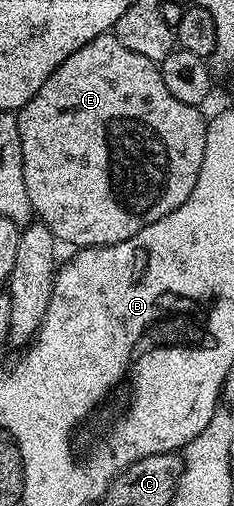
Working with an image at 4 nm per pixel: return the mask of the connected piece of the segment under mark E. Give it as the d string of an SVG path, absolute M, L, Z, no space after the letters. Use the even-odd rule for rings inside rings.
M114 32L102 33L97 39L85 43L45 83L41 83L41 91L29 99L23 108L18 110L19 134L21 135L21 155L25 167L25 187L29 191L29 199L34 216L55 236L56 242L74 247L98 247L101 245L116 245L149 227L149 223L157 223L165 215L177 211L185 199L193 191L197 179L201 175L201 159L205 159L205 135L207 134L206 116L202 117L200 106L186 105L173 95L165 87L165 79L161 79L161 71L156 62L145 59L145 55L137 55L137 51L129 51L117 40Z

